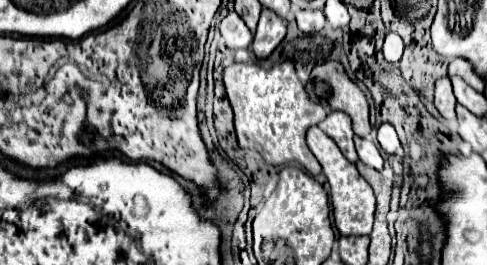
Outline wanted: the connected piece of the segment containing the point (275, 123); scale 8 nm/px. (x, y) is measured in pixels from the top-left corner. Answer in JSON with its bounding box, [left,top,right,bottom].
[224,61,326,175]

